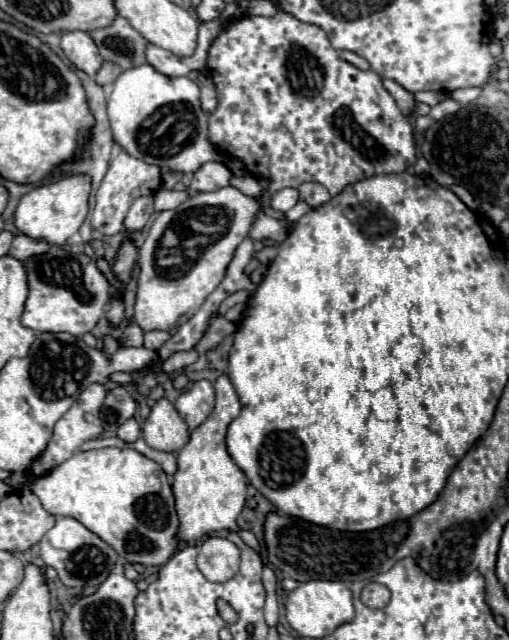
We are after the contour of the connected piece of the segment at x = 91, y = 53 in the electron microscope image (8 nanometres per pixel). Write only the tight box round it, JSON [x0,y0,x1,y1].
[60,30,102,76]

